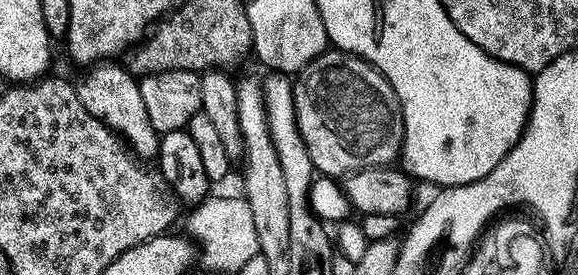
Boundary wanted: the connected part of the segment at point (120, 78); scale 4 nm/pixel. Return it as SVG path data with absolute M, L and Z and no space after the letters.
M114 62L97 63L87 69L80 82L77 81L76 95L86 112L115 130L137 158L151 161L158 155L161 135L152 126L150 116L142 98L139 79L123 66Z

